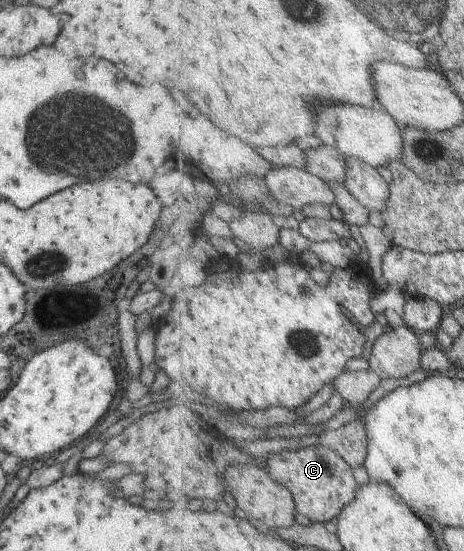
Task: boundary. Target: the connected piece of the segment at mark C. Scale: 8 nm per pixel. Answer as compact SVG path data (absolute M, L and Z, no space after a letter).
M312 445L308 448L297 448L295 451L280 452L269 460L270 473L276 480L291 489L295 495L297 510L306 515L312 522L338 520L344 507L355 498L359 489L354 478L352 466L336 450L326 445Z

